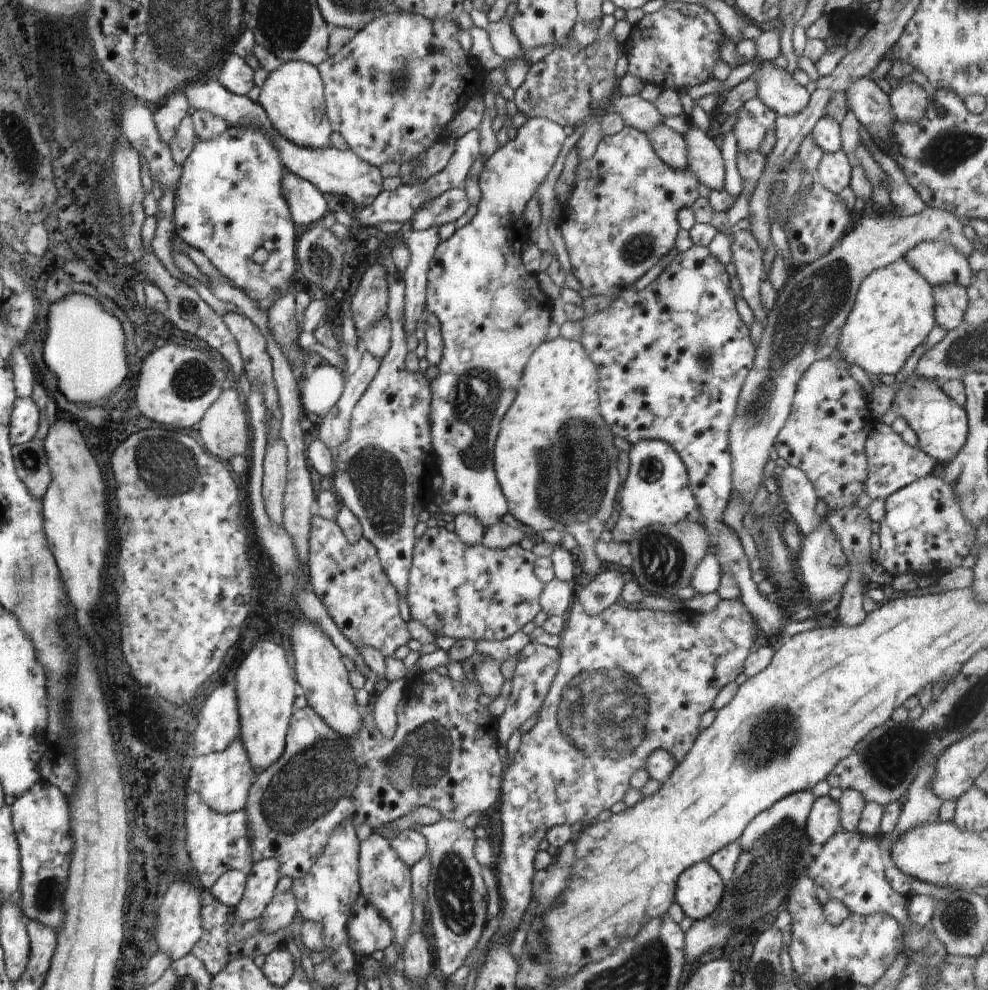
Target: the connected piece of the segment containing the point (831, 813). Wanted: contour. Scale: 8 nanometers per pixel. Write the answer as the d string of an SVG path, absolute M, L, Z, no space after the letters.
M830 796L817 798L806 819L805 832L811 844L822 846L840 828L839 802Z

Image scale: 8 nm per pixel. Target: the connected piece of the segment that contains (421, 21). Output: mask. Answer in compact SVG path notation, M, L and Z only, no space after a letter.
M404 11L401 13L388 13L373 19L371 22L366 22L364 28L359 30L336 54L328 57L316 67L324 85L326 116L332 130L341 134L345 144L349 147L348 149L357 154L362 160L365 160L369 165L375 167L389 162L397 162L400 166L406 168L414 164L427 148L430 148L436 141L440 141L440 139L446 136L449 122L454 118L454 114L463 107L464 92L468 88L468 80L471 79L471 67L469 65L471 54L464 52L460 46L457 35L459 29L456 20L449 21L437 18L431 21L422 15Z

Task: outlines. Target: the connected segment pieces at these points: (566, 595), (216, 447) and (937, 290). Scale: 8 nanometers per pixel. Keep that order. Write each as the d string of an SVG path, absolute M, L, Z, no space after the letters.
M554 578L543 586L539 598L541 610L548 617L562 617L576 600L576 594L577 588L573 584Z
M228 384L218 398L210 405L210 408L204 413L204 416L199 420L199 424L195 427L198 430L198 436L202 438L202 444L206 452L214 455L222 461L229 461L236 455L249 458L251 439L248 434L250 432L249 419L246 411L244 398L236 386Z
M942 283L932 287L933 299L935 302L935 324L944 327L947 332L954 330L962 322L964 311L968 306L967 289L956 283Z

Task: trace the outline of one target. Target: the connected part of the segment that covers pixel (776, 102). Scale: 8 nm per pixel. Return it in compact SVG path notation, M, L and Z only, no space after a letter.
M762 61L752 76L757 84L757 97L779 115L800 112L810 98L806 87L797 83L788 71L771 62Z

